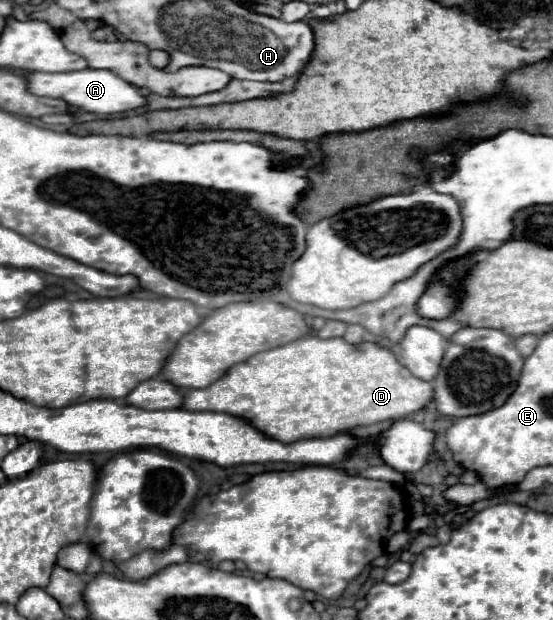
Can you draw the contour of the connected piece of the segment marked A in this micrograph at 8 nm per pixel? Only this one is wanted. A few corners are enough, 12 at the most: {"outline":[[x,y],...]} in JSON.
{"outline":[[107,69],[29,73],[35,95],[117,115],[147,105]]}

